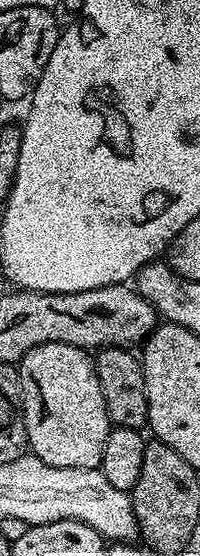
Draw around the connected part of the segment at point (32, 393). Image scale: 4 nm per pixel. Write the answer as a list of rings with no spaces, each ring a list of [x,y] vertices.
[[[47,343],[35,347],[31,351],[27,351],[25,356],[19,362],[19,376],[21,378],[21,406],[25,412],[25,430],[29,436],[29,449],[32,456],[38,457],[43,463],[47,463],[56,469],[95,469],[98,468],[103,459],[103,447],[105,440],[109,438],[111,432],[111,422],[109,412],[105,406],[103,399],[103,391],[99,387],[99,379],[97,378],[97,367],[94,358],[88,352],[74,345],[67,343]]]

